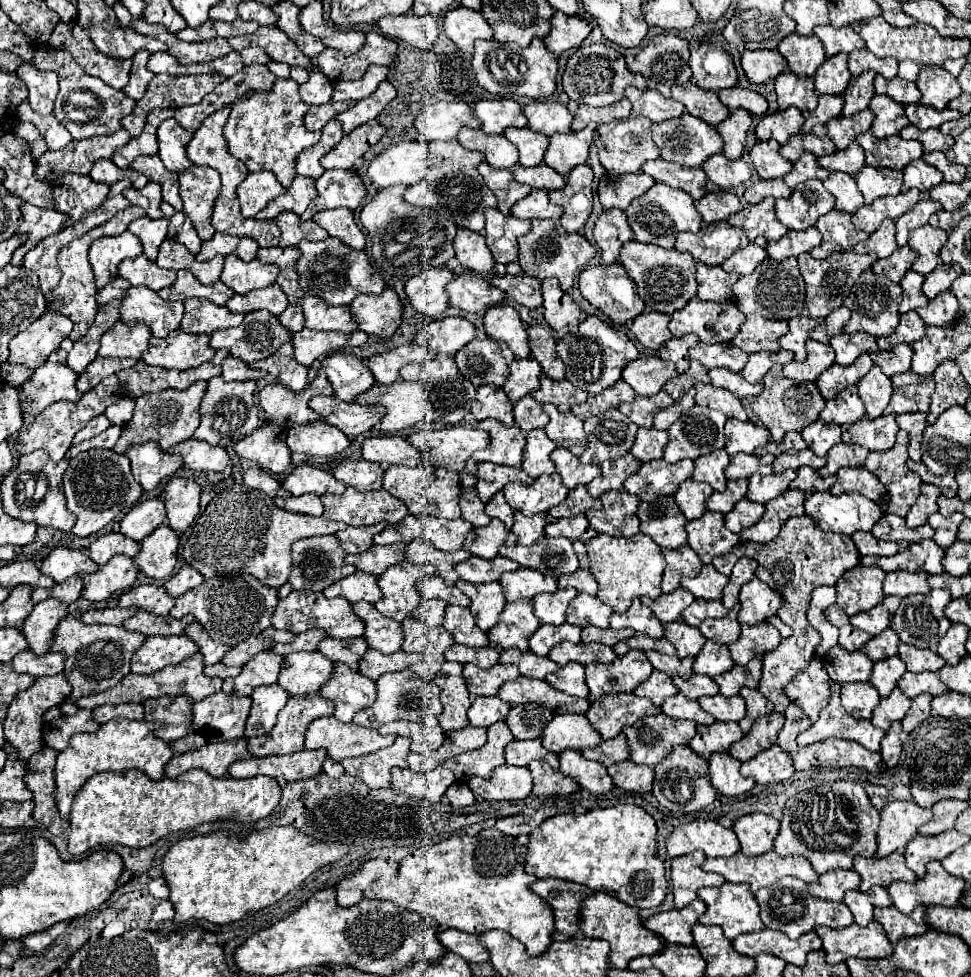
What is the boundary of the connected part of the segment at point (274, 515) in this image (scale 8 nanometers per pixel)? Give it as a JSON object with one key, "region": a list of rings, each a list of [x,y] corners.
{"region":[[[235,484],[233,488],[223,490],[217,494],[205,508],[205,512],[197,518],[193,524],[191,536],[183,546],[183,558],[189,566],[199,570],[205,578],[211,576],[231,576],[231,574],[253,574],[259,578],[263,586],[279,588],[289,580],[291,574],[291,544],[305,536],[323,536],[323,534],[335,534],[337,530],[345,528],[345,522],[327,520],[323,516],[305,516],[305,514],[293,514],[287,510],[281,510],[273,504],[273,500],[265,492],[249,490],[241,484]]]}

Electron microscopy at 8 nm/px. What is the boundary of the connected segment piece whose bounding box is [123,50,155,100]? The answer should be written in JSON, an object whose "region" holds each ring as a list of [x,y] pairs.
{"region":[[[139,50],[139,52],[133,56],[131,78],[129,78],[129,84],[123,88],[123,92],[125,92],[129,98],[133,98],[133,100],[141,100],[141,98],[143,98],[149,80],[155,76],[153,72],[147,70],[147,60],[149,60],[149,52],[145,52],[145,50]]]}

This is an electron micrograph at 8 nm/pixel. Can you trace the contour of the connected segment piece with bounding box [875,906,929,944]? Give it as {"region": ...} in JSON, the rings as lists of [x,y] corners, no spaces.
{"region":[[[889,906],[889,908],[879,908],[875,910],[875,920],[879,924],[883,924],[889,940],[893,944],[897,944],[901,938],[907,938],[907,936],[917,936],[917,934],[925,934],[929,930],[927,922],[915,922],[911,916],[899,912],[897,908]]]}

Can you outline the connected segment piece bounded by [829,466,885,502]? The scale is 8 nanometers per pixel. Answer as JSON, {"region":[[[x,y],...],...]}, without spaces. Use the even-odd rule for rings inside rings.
{"region":[[[863,466],[859,468],[841,468],[837,472],[837,482],[831,486],[829,490],[831,494],[845,494],[845,492],[859,492],[865,498],[877,502],[881,498],[881,494],[885,492],[885,488],[881,486],[881,482]]]}

